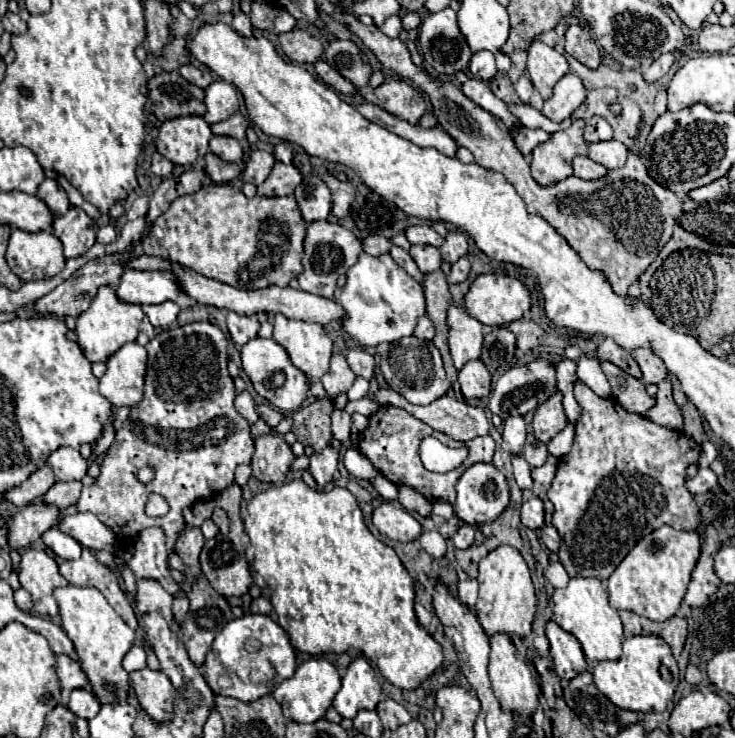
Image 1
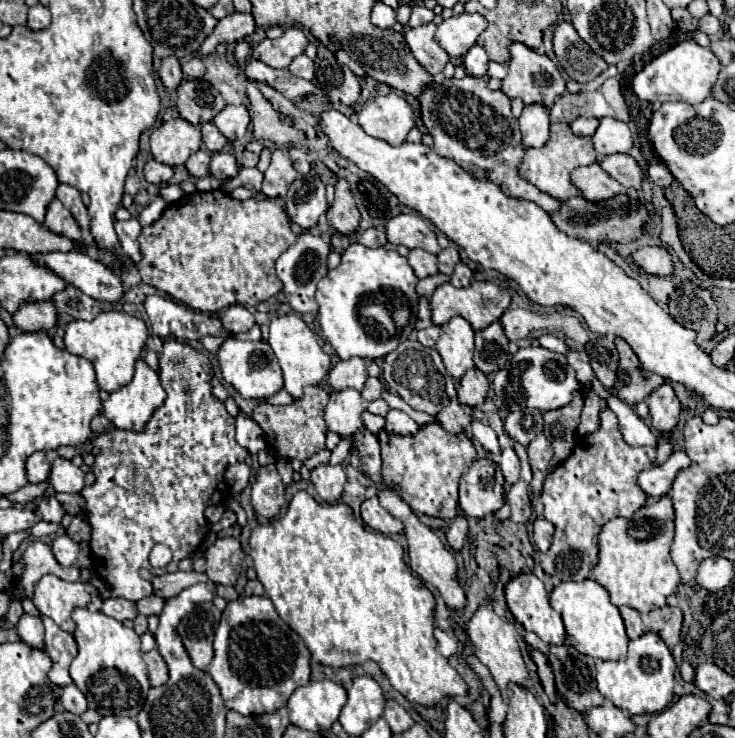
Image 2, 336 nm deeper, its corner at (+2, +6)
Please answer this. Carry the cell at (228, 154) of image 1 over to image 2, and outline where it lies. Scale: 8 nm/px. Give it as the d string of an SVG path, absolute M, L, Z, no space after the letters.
M215 152L211 156L209 172L217 180L227 180L227 178L233 178L239 172L239 166L237 166L237 160L235 160L233 154L229 154L229 152Z

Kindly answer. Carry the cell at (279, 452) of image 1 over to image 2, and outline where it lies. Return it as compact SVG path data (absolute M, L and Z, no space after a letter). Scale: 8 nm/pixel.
M273 464L263 466L251 486L251 506L261 518L273 520L281 512L283 504L285 504L285 486L281 482L279 472L275 470Z

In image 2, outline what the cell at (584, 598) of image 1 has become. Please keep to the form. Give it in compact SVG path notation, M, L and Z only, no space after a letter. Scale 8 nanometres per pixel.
M587 578L581 582L561 582L549 598L551 606L555 612L561 614L565 632L567 632L567 642L577 648L581 654L587 654L591 658L601 658L601 660L621 660L627 654L627 634L623 626L623 618L619 614L619 608L609 602L607 590Z

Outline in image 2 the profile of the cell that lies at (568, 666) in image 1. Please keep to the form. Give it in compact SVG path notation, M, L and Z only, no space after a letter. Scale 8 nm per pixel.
M519 574L505 584L505 600L513 618L525 628L535 632L545 644L563 644L565 642L565 626L561 624L561 616L549 606L549 598L543 582L535 574Z

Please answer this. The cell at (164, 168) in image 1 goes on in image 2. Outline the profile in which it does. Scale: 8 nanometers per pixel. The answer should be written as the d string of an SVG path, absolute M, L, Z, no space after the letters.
M149 160L145 164L145 178L151 184L167 184L173 178L173 168L155 160Z

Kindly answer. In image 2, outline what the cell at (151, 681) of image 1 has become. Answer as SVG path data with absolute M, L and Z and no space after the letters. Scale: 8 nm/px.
M153 648L151 652L145 652L143 660L149 666L149 682L151 682L151 686L163 686L167 682L167 678L169 678L169 668L167 668L163 656L159 654L159 650Z

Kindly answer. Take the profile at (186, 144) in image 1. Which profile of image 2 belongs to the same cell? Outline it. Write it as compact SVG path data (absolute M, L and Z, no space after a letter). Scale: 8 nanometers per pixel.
M183 118L163 122L151 132L151 154L161 164L185 164L187 158L193 156L201 146L203 142L199 128Z

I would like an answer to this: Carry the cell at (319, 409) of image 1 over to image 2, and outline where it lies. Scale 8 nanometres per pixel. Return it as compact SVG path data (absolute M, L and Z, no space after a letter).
M307 386L305 388L305 396L293 404L287 406L273 406L267 402L261 402L255 406L251 418L263 428L265 432L265 440L267 446L277 452L277 458L283 460L301 460L305 462L307 458L311 458L313 454L321 452L325 448L325 436L327 436L327 426L323 420L323 410L327 406L329 394L319 388L319 386Z

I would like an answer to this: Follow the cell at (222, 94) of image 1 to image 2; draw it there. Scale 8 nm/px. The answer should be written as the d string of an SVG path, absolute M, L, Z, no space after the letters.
M227 104L215 118L213 124L219 128L219 132L229 140L235 142L245 136L249 126L249 112L245 106L231 106Z

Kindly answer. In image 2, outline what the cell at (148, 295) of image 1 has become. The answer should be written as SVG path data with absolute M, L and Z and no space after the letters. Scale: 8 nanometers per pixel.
M37 252L29 258L99 302L117 302L125 292L121 276L85 252Z

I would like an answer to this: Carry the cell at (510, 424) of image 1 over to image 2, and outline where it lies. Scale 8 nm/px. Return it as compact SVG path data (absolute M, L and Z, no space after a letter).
M503 448L501 452L501 472L505 476L505 484L511 486L519 480L519 458L513 452L513 448Z

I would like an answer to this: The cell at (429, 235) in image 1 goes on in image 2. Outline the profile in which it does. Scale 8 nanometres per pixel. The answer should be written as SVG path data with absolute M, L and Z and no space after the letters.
M415 212L411 214L399 214L387 220L387 240L391 244L403 244L409 250L423 248L431 254L439 254L441 248L437 244L435 232L429 228L429 224Z

